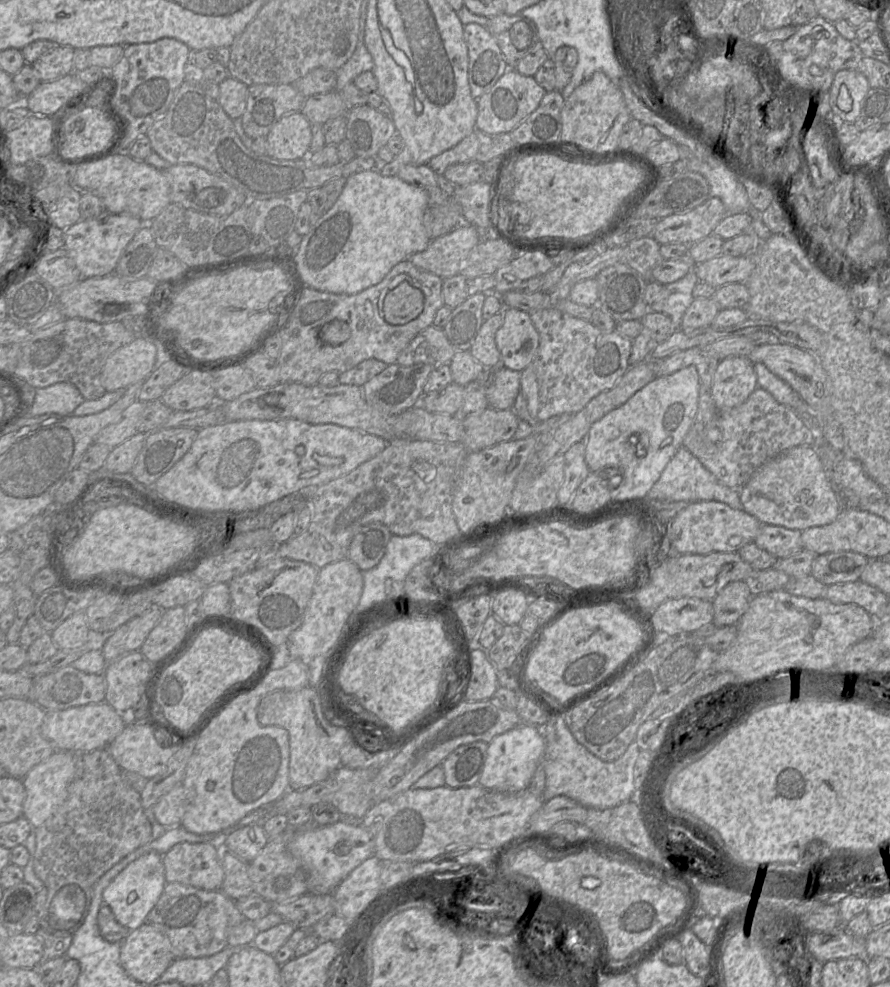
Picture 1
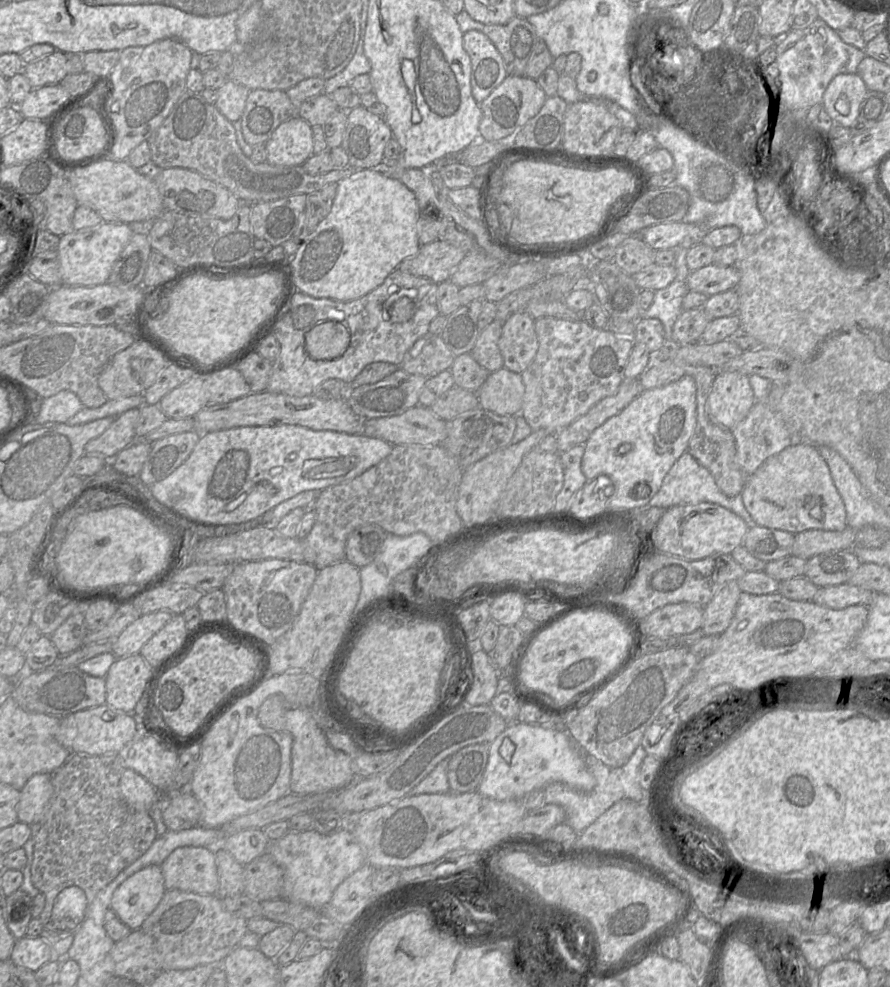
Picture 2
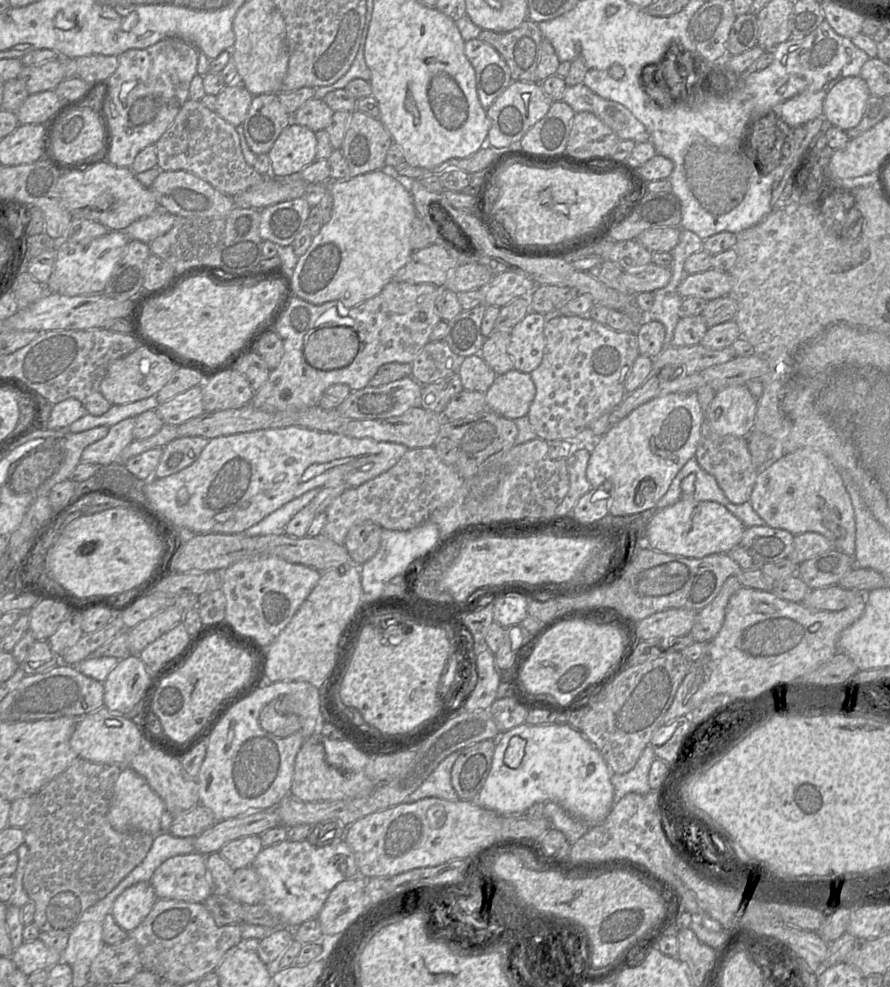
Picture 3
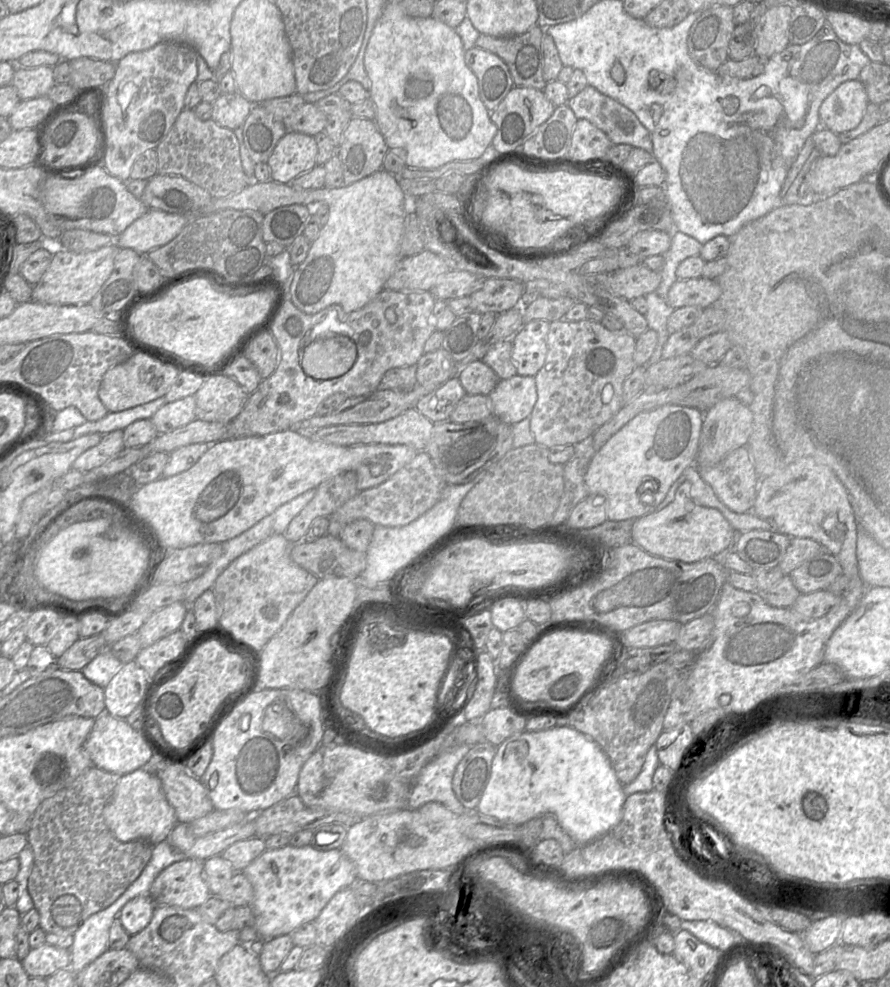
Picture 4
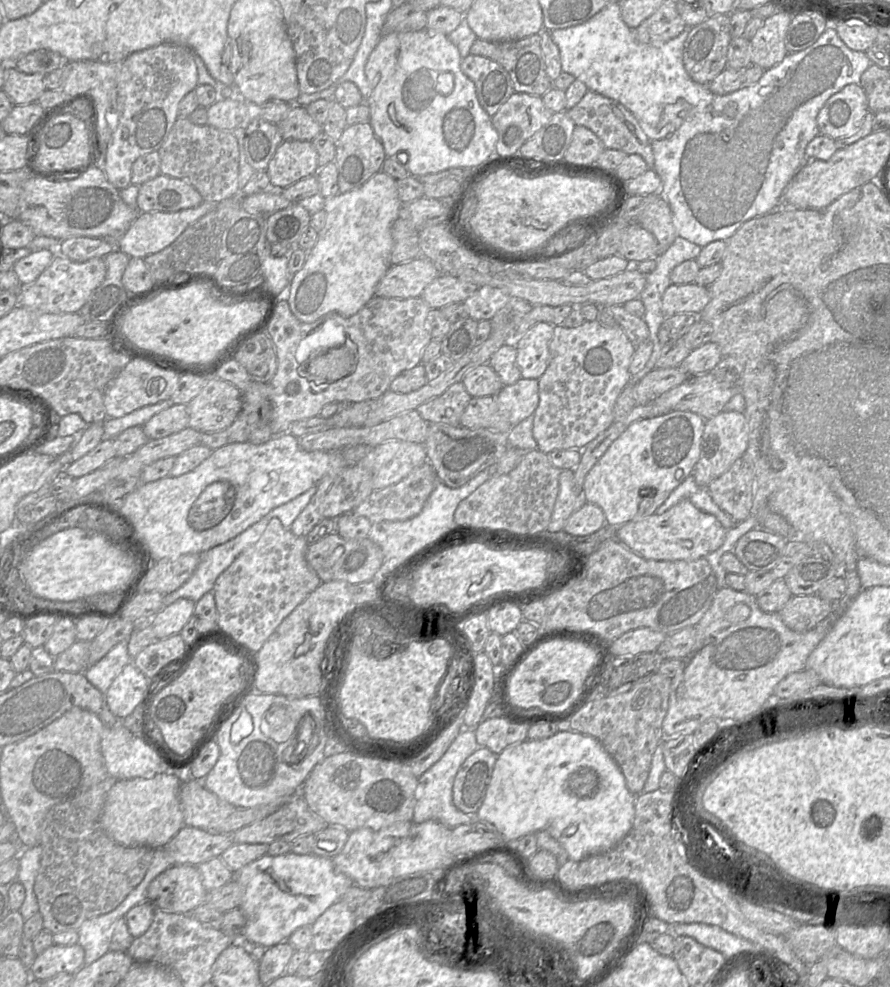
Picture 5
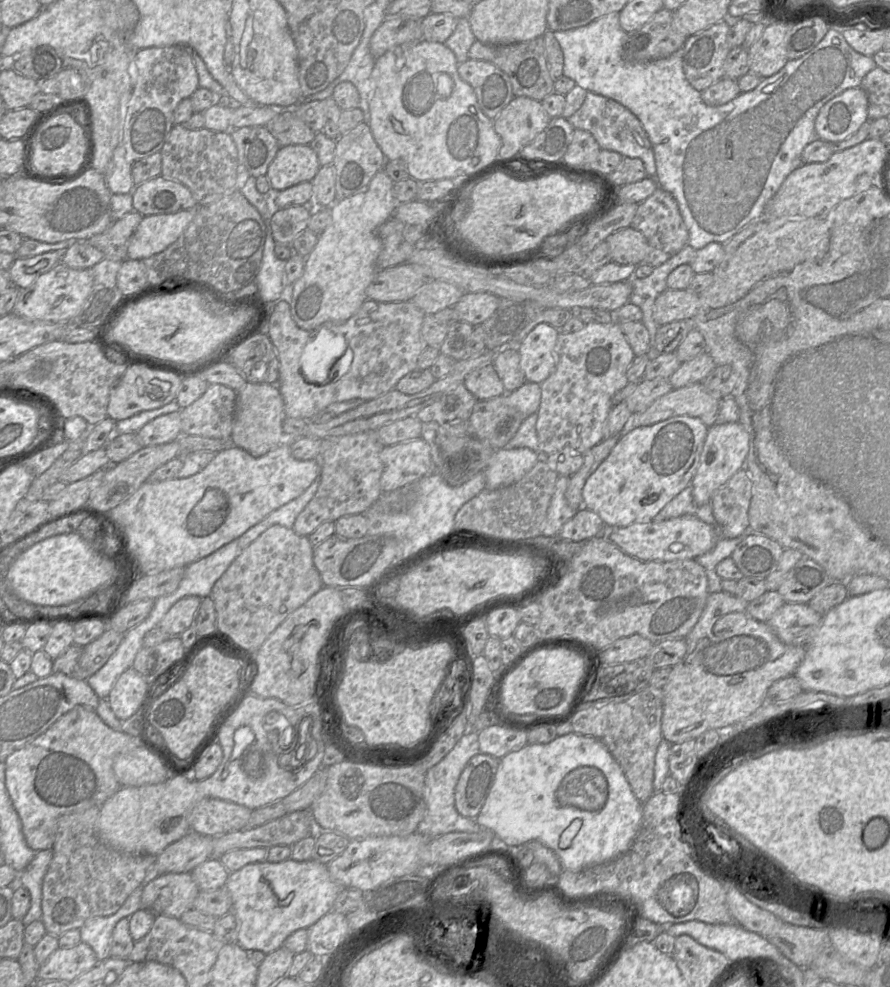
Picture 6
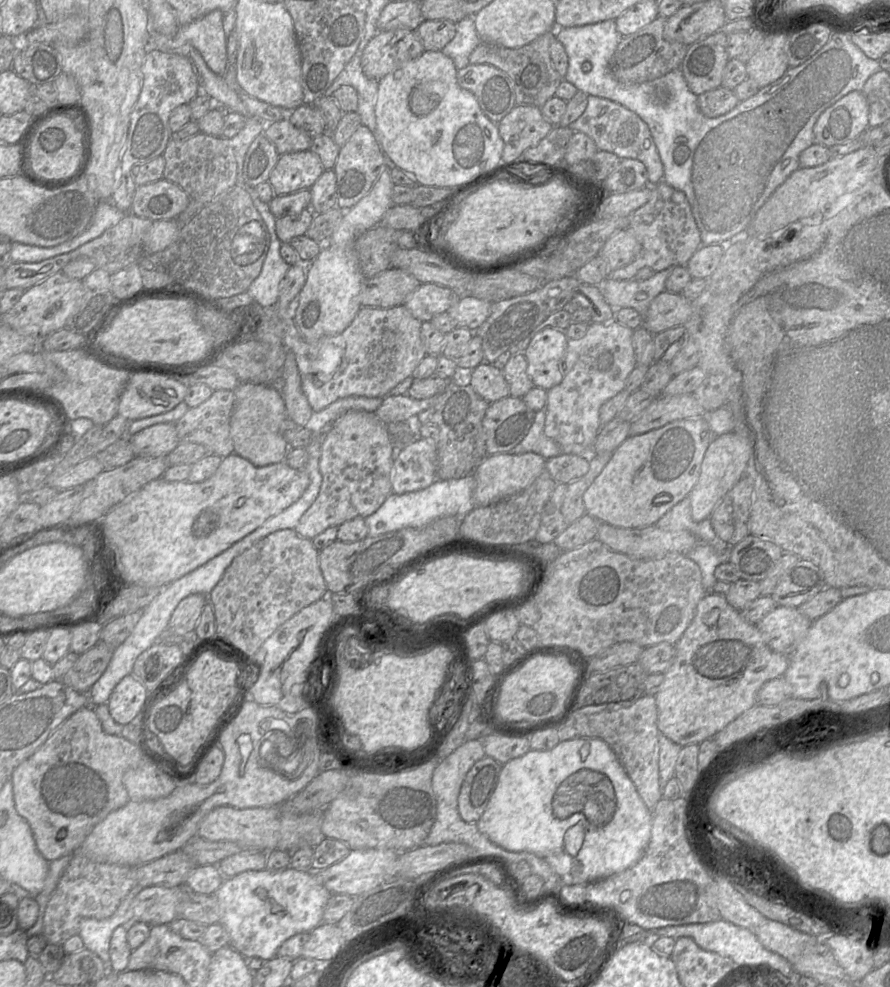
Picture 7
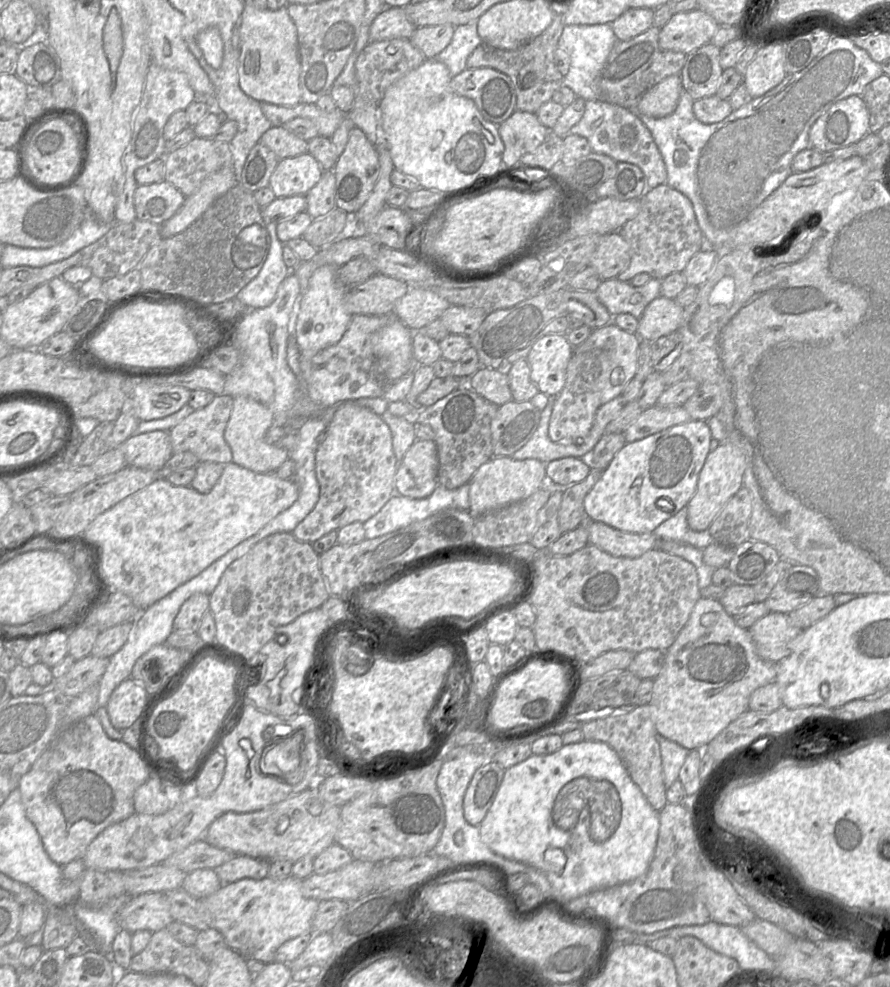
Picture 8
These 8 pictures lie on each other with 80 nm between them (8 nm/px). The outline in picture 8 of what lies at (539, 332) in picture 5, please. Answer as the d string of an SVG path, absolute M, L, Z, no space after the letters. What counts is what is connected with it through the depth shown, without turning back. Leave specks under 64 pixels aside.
M548 334L535 342L525 358L538 390L552 398L563 389L573 347L565 334Z

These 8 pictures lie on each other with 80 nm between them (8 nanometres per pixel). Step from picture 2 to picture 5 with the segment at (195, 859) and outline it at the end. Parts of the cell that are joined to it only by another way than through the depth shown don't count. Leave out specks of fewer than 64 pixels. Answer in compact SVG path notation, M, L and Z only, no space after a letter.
M176 864L152 880L147 889L146 901L158 910L191 914L205 902L207 893L197 866Z

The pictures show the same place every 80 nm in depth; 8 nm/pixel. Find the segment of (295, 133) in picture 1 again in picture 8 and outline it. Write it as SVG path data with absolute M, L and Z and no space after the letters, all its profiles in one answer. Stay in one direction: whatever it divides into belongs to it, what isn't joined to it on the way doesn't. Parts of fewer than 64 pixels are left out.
M308 152L279 160L274 169L269 187L276 198L305 196L323 175L318 161Z

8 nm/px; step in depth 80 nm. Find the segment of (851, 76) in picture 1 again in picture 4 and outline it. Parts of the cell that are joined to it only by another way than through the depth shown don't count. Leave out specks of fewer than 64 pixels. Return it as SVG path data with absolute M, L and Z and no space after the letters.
M858 80L840 84L821 104L820 127L836 134L856 128L869 104L864 85Z

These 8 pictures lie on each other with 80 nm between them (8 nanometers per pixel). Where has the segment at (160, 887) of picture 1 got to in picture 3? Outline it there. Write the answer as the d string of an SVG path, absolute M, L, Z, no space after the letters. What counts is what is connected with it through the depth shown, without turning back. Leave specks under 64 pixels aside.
M139 882L116 898L110 914L130 936L151 912L156 900L150 882Z

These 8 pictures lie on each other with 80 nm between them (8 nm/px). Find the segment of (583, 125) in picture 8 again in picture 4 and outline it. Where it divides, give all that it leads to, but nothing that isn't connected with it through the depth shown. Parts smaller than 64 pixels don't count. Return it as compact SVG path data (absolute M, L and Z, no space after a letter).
M587 85L576 96L569 98L566 104L577 119L586 119L591 122L608 136L613 145L628 144L633 148L642 148L653 155L651 134L635 114L616 100L600 93L594 87Z

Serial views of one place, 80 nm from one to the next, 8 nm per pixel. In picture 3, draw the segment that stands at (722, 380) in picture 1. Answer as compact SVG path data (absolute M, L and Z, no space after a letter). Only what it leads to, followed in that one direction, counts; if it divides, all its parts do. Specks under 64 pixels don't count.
M746 385L729 386L716 392L708 408L711 429L720 436L746 438L754 425L757 399Z

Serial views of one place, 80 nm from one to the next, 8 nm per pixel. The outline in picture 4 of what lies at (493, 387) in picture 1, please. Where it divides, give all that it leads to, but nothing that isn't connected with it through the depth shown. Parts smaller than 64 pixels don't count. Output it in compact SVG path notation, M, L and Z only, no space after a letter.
M516 374L509 379L500 379L494 390L489 394L493 415L506 424L513 425L530 417L537 401L535 378Z

